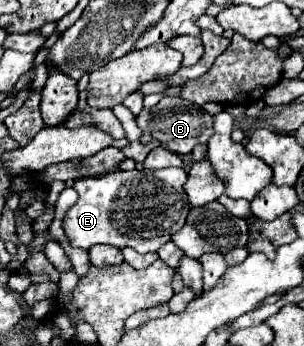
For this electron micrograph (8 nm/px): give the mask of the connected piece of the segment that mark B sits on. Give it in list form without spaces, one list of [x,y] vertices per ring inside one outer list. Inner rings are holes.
[[[163,96],[163,100],[155,108],[143,110],[137,116],[137,124],[141,130],[147,130],[155,140],[159,140],[163,148],[169,148],[179,156],[191,154],[197,144],[205,144],[215,132],[211,114],[207,114],[201,106],[195,106],[187,100],[171,98],[171,96]]]

